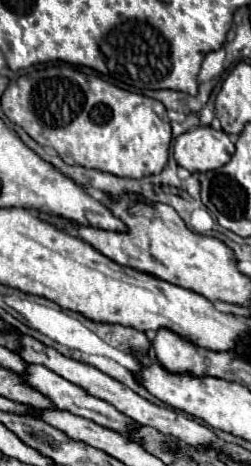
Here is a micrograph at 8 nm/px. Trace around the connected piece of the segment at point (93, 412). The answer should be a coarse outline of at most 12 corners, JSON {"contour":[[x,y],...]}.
{"contour":[[44,365],[24,379],[58,409],[126,433],[138,425]]}

